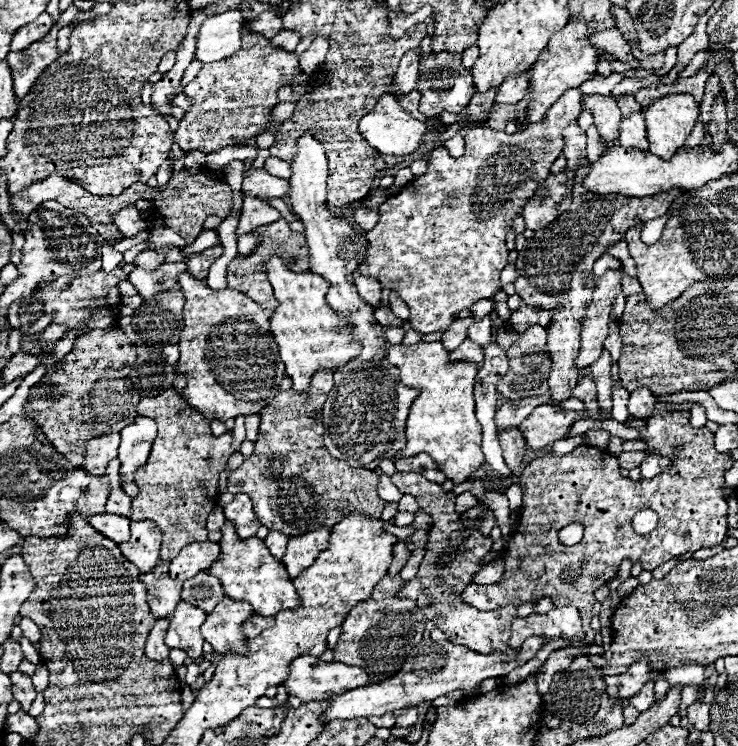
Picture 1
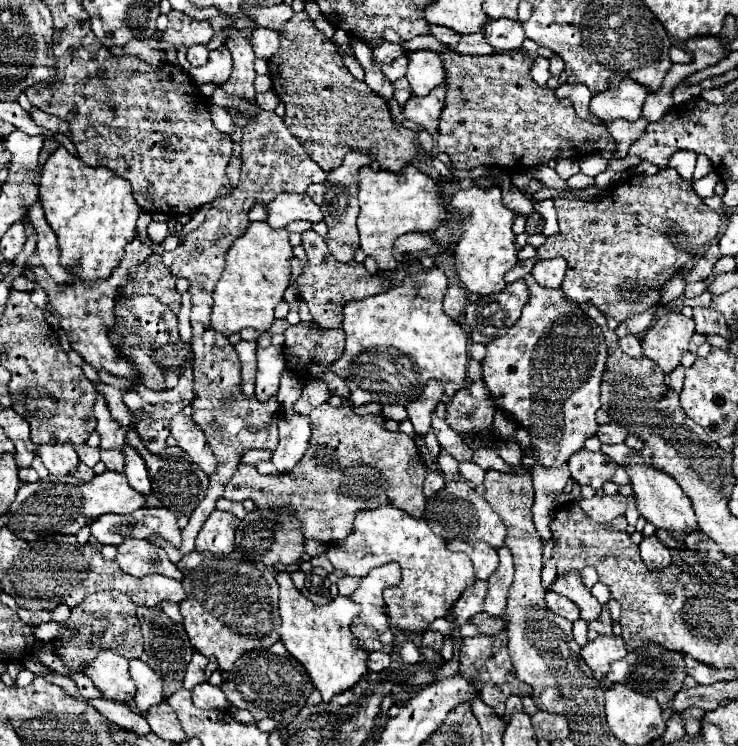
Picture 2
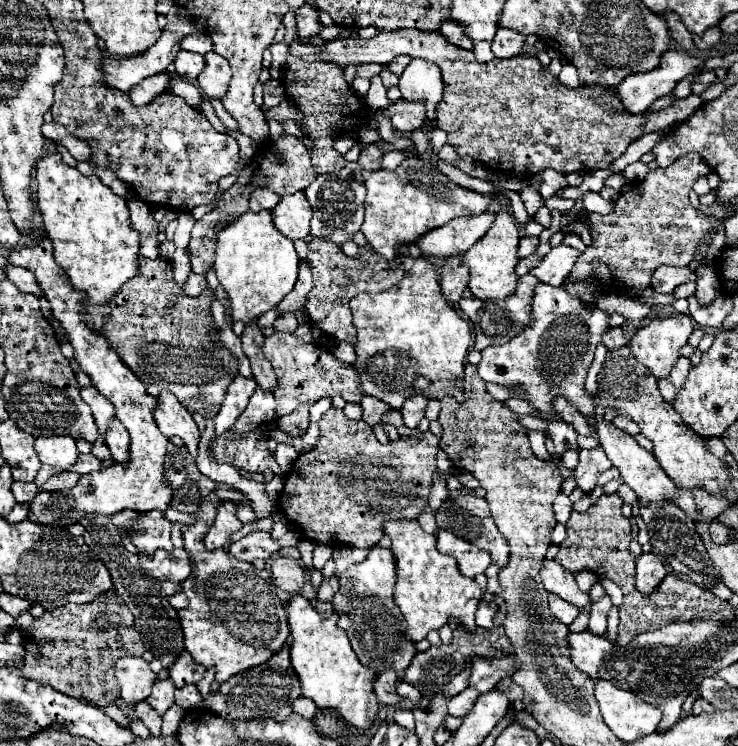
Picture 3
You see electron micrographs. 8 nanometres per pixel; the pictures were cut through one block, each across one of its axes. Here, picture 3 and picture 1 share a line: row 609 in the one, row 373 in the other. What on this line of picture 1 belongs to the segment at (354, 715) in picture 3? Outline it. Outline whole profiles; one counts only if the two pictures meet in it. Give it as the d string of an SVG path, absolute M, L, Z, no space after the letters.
M272 256L264 264L266 276L274 288L278 308L270 316L270 330L280 348L280 360L286 364L286 376L292 378L296 392L306 392L310 376L318 370L336 370L360 354L360 342L350 334L350 322L346 316L332 310L326 302L328 282L320 274L292 272L278 256Z

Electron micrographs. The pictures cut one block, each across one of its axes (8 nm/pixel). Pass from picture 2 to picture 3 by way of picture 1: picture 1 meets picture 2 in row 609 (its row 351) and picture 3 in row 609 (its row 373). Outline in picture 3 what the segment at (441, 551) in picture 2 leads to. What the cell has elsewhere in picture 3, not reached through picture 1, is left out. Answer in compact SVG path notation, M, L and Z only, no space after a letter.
M390 520L384 524L384 534L392 540L392 554L396 558L396 590L394 600L400 606L404 620L408 622L406 638L420 642L434 628L442 628L450 616L462 622L468 630L474 630L474 614L482 596L474 578L466 578L458 570L454 556L444 556L436 548L436 536L426 534L418 520Z

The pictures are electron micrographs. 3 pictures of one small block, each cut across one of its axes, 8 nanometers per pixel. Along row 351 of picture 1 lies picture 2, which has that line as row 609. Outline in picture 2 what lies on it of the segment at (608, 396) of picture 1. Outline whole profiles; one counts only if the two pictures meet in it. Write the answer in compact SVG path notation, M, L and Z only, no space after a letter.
M604 606L604 610L602 610L600 618L594 620L594 622L590 622L588 628L590 628L594 634L598 634L598 636L600 636L600 634L612 634L612 620L610 620L610 612L608 612L606 606Z

